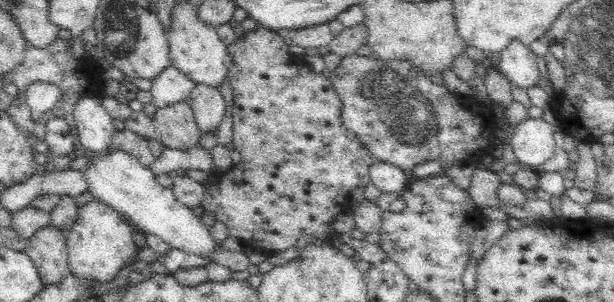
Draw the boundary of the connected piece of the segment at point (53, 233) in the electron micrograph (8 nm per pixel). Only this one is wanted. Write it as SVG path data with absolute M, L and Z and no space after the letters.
M52 225L39 228L26 243L25 253L38 269L43 285L58 284L69 273L66 232Z

